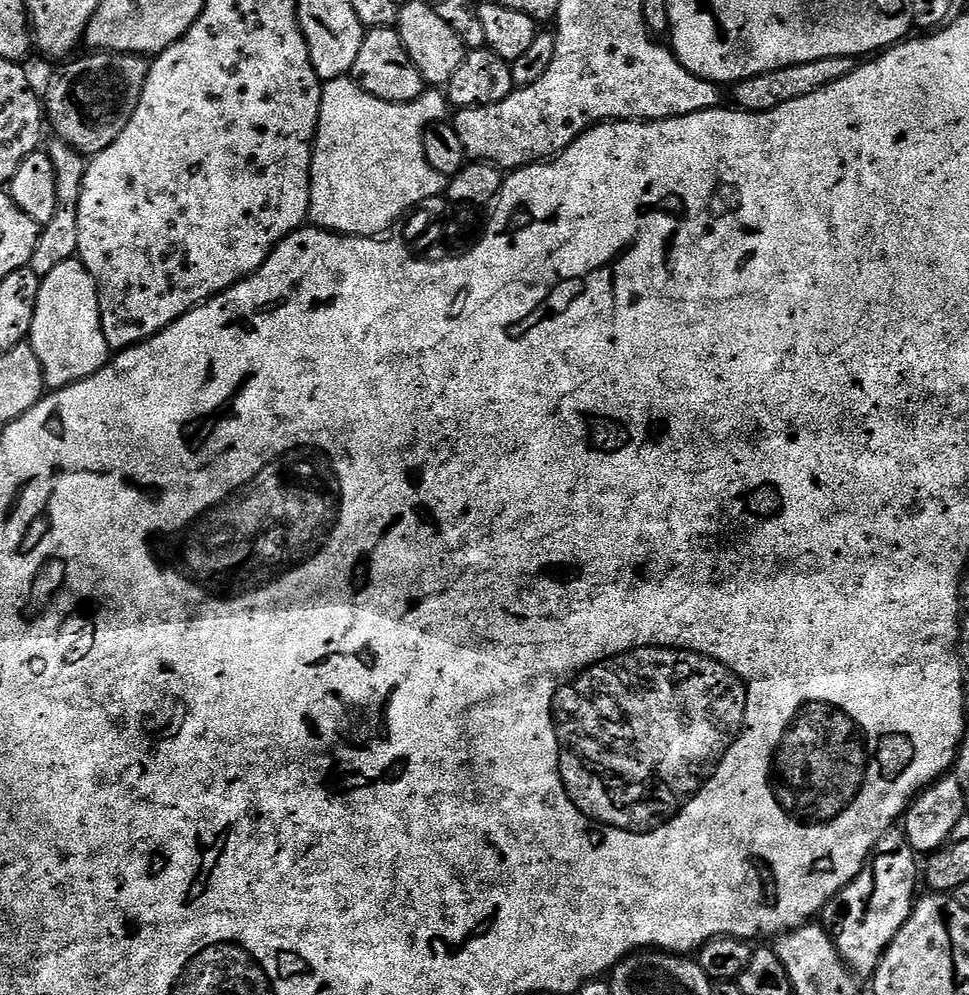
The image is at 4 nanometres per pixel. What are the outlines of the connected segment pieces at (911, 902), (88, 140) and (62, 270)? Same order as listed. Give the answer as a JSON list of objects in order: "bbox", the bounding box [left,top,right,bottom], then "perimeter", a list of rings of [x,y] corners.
[{"bbox":[822,826,918,978],"perimeter":[[[896,826],[889,828],[872,849],[860,873],[824,908],[822,920],[830,929],[832,945],[853,977],[871,978],[876,975],[890,942],[894,942],[898,930],[902,930],[910,918],[918,899],[916,860],[918,854],[913,851],[903,831]]]},{"bbox":[42,50,149,158],"perimeter":[[[96,50],[88,55],[92,56],[65,63],[61,67],[65,68],[42,92],[42,107],[51,131],[52,128],[56,131],[55,139],[68,144],[85,158],[94,157],[106,150],[106,146],[113,144],[118,134],[126,130],[140,101],[149,66],[145,57],[126,52]]]},{"bbox":[30,258,110,390],"perimeter":[[[79,258],[62,262],[62,266],[50,270],[41,279],[30,343],[34,354],[38,354],[45,385],[52,390],[77,384],[108,363],[110,349],[106,334],[102,334],[100,292]]]}]

